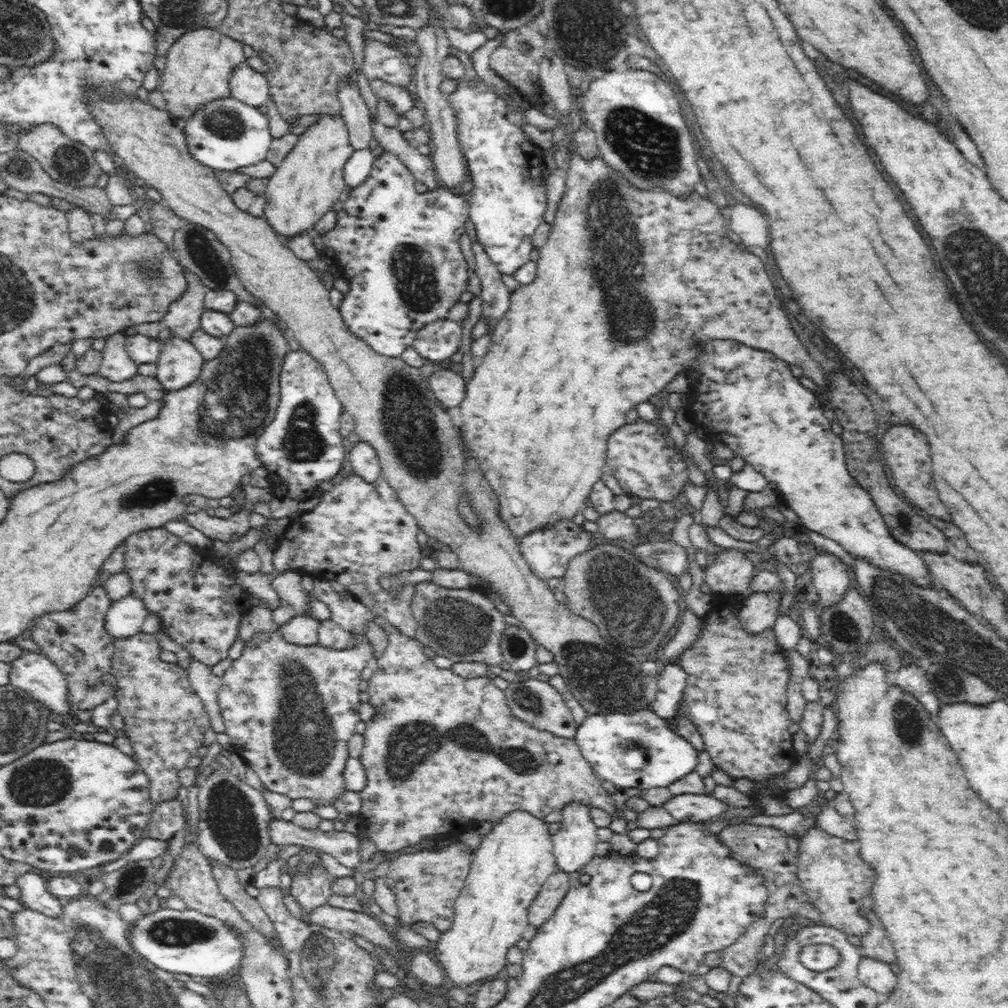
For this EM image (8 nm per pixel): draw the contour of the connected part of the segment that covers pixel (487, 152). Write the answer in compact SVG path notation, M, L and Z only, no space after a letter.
M461 79L460 86L454 94L448 95L448 101L458 119L458 139L467 161L470 172L468 179L472 180L474 188L467 194L469 203L469 219L474 223L480 243L492 262L504 276L514 276L526 262L532 258L534 234L540 224L544 223L544 212L548 204L545 178L542 175L544 162L543 149L528 139L522 130L527 124L524 112L518 99L504 99L496 96L481 79L472 81Z

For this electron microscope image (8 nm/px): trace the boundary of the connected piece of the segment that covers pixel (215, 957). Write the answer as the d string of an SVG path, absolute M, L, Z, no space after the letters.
M162 907L147 916L141 916L134 921L135 929L132 930L132 943L138 947L138 951L148 957L148 962L159 969L176 974L188 974L188 976L204 976L212 980L237 977L242 960L246 954L246 943L242 939L242 929L231 928L229 922L219 920L218 917L201 913L196 909L178 911Z

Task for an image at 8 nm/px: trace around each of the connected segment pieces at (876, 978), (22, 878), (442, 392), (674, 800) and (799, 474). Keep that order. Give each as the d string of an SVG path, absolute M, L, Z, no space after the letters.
M866 956L860 960L858 976L862 983L875 990L883 998L894 990L897 983L897 974L892 972L889 963Z
M25 872L16 877L15 884L20 890L18 901L24 905L24 908L42 912L50 917L59 916L62 902L48 893L42 875Z
M441 369L430 377L430 388L446 408L458 408L465 398L466 384L462 375L451 369Z
M680 794L672 796L662 805L681 822L706 822L726 814L730 810L728 803L712 795Z
M714 340L708 342L702 352L694 360L692 368L700 369L704 376L702 384L692 391L697 404L687 412L691 416L691 412L696 411L698 416L706 414L707 418L713 418L714 434L747 464L762 473L767 481L776 484L781 500L786 500L786 505L796 512L803 527L835 540L844 550L856 553L856 557L866 557L874 565L904 573L921 587L930 587L932 578L920 553L894 539L870 494L858 487L856 478L846 466L842 437L832 432L831 423L824 415L825 404L792 375L790 364L772 352L736 341Z

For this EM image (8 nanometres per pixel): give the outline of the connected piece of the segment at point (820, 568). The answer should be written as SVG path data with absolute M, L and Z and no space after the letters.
M816 547L818 553L812 559L813 574L810 591L818 609L832 608L840 604L851 588L851 577L844 564L834 554Z

